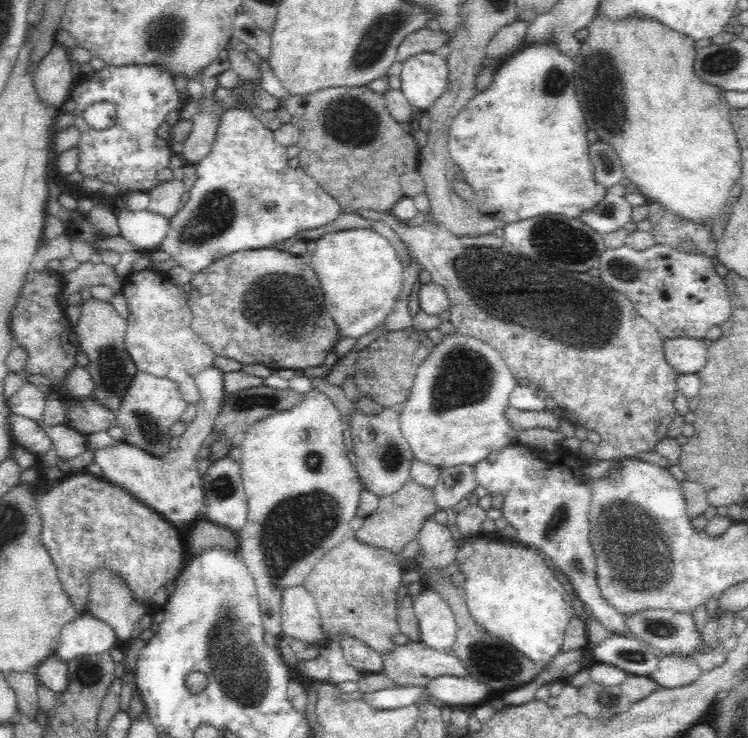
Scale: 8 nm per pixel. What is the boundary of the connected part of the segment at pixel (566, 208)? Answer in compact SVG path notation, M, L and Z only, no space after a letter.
M551 42L542 44L530 44L526 48L518 49L505 60L505 64L496 72L494 81L482 92L477 92L469 103L456 115L456 118L449 126L449 139L447 142L452 160L457 164L461 177L473 188L475 201L468 204L476 213L500 219L505 224L520 220L530 219L539 215L563 215L568 219L580 219L584 212L592 211L599 202L604 200L604 194L608 187L598 183L594 177L594 165L590 161L588 140L588 123L584 118L584 112L580 106L577 94L575 93L576 78L574 78L574 61L565 54L562 54Z

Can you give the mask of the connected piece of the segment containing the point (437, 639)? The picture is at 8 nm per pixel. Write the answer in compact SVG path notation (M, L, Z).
M425 587L414 597L414 613L418 617L419 640L438 652L452 653L458 625L449 604Z

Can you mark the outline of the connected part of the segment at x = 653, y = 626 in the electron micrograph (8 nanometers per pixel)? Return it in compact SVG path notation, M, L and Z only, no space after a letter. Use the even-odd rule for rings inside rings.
M654 609L632 612L632 616L622 615L626 619L626 625L630 627L629 636L634 636L634 638L651 644L656 650L660 650L660 652L664 652L668 656L674 654L676 656L693 658L703 672L708 672L708 670L712 670L714 667L722 666L726 662L726 656L728 656L729 651L723 648L722 645L715 648L712 647L710 650L704 648L704 639L702 639L700 632L698 632L696 620L694 620L692 613Z

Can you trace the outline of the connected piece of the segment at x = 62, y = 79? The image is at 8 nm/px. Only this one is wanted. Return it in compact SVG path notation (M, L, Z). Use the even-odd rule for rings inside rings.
M55 42L52 50L44 56L32 74L32 83L39 100L48 106L61 107L70 99L75 75L72 73L73 60L68 49Z

